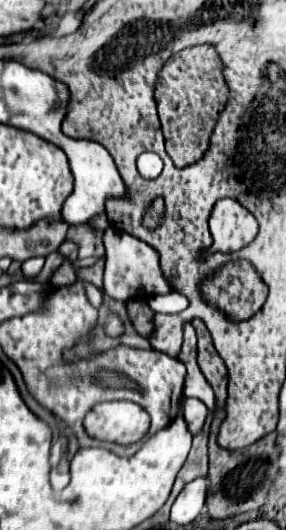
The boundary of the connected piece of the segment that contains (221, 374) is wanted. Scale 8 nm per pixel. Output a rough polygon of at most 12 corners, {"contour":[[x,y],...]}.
{"contour":[[194,318],[198,366],[214,388],[218,408],[226,400],[226,364],[206,324]]}

